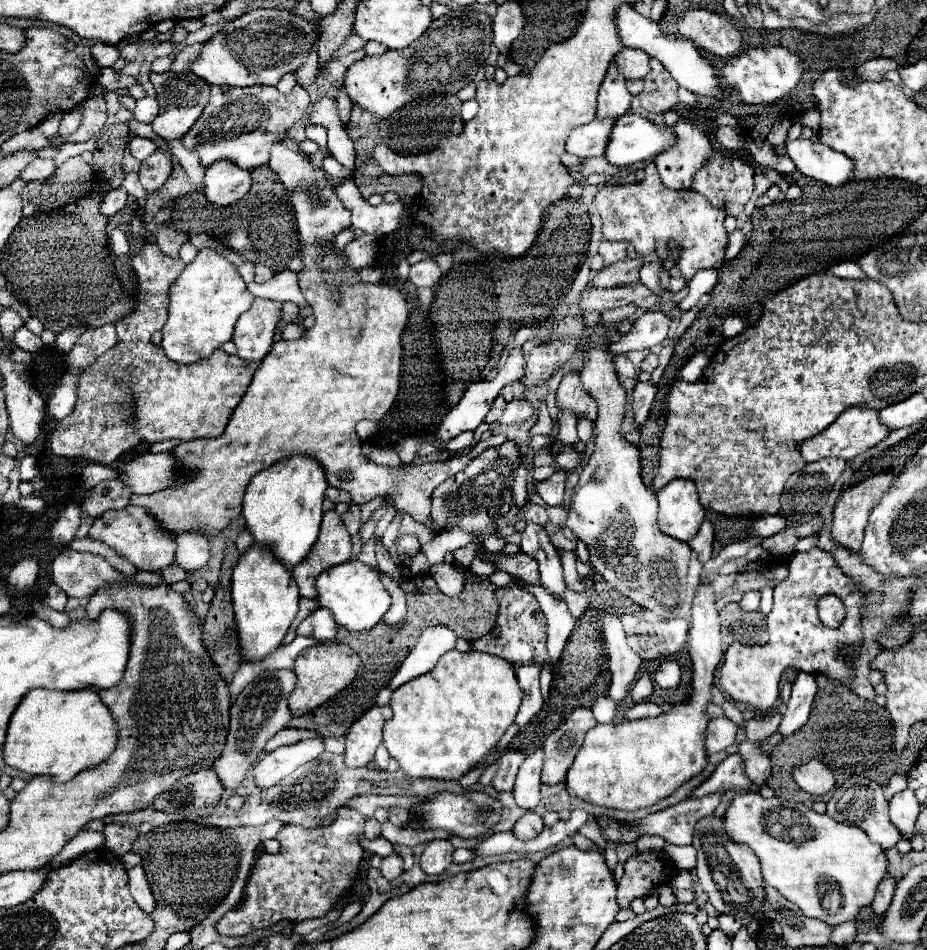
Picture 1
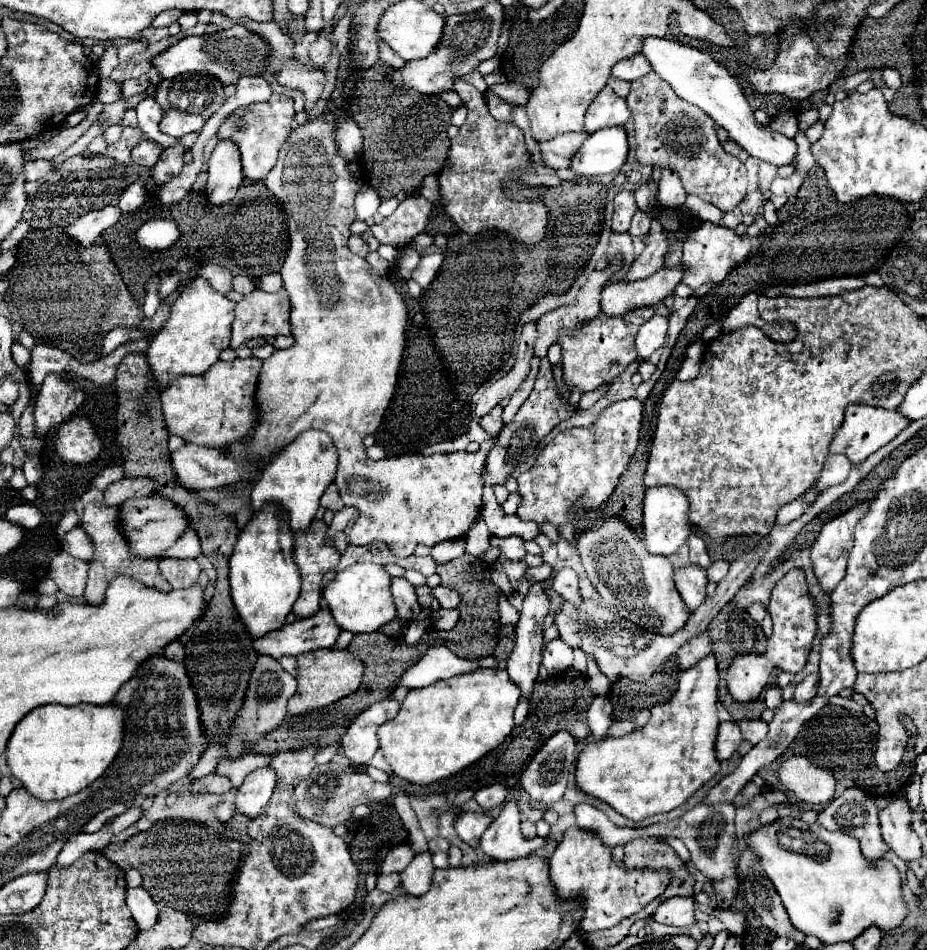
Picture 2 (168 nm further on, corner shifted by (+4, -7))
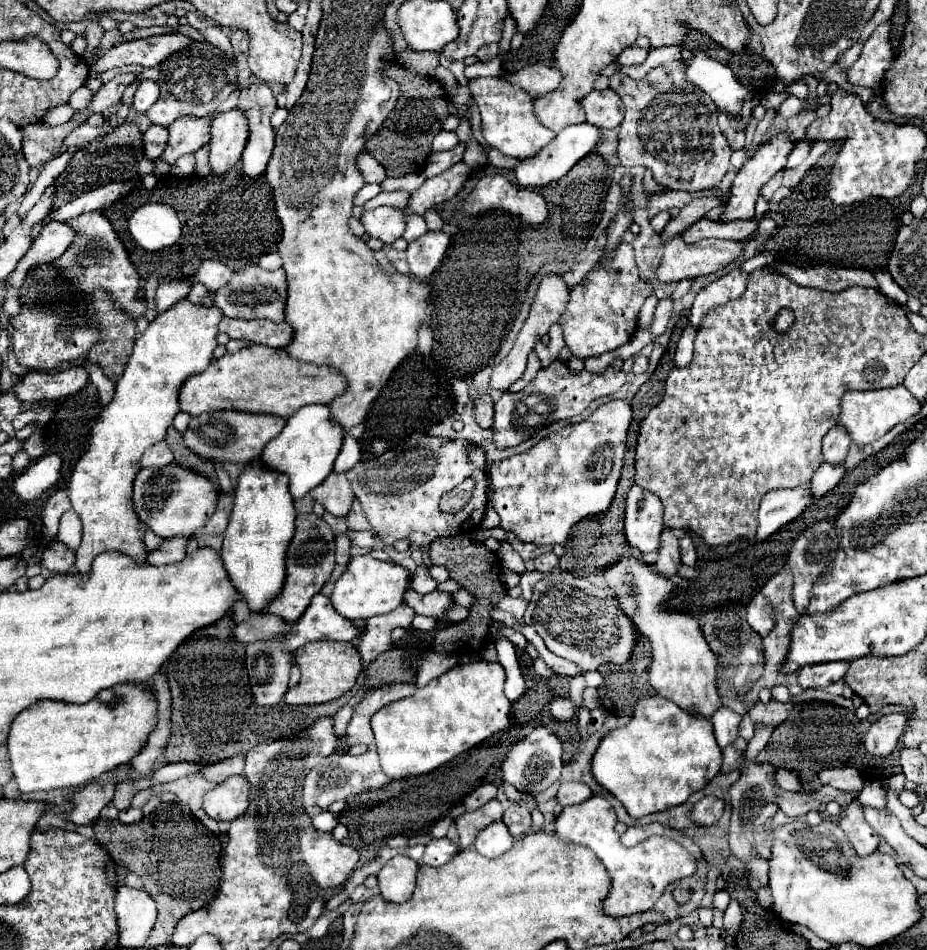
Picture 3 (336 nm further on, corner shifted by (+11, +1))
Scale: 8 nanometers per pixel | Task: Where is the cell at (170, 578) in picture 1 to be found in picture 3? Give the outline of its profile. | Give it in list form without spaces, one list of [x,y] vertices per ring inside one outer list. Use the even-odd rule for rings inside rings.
[[[184,537],[164,539],[160,549],[148,553],[148,563],[156,565],[156,567],[178,563],[180,559],[186,557],[186,545],[188,545],[188,539],[184,539]]]

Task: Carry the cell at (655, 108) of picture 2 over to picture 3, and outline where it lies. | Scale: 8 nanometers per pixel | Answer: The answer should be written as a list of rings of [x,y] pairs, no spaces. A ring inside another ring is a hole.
[[[670,61],[660,67],[654,67],[646,73],[646,77],[638,81],[618,71],[610,77],[610,89],[614,89],[626,105],[626,115],[620,123],[618,133],[618,159],[622,165],[642,165],[652,171],[654,179],[660,185],[678,191],[706,193],[720,185],[720,181],[728,173],[732,151],[718,129],[716,105],[712,103],[712,99],[708,99],[708,95],[704,95],[700,89],[696,89],[684,79],[680,61]]]

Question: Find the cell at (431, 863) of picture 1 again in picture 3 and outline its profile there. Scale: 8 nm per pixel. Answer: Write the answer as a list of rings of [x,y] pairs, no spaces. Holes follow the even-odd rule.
[[[406,855],[392,857],[378,873],[380,895],[392,903],[402,903],[412,897],[416,887],[418,863]]]

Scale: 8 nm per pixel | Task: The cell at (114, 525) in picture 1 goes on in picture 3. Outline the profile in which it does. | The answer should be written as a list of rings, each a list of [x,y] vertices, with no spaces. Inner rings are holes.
[[[174,463],[160,467],[160,469],[142,469],[142,471],[138,471],[138,475],[134,479],[134,511],[148,529],[152,529],[156,535],[160,535],[164,539],[176,537],[176,535],[192,537],[200,527],[204,527],[204,523],[216,511],[216,503],[218,503],[216,487],[208,479],[200,477],[198,473],[192,473],[190,469],[182,469]]]

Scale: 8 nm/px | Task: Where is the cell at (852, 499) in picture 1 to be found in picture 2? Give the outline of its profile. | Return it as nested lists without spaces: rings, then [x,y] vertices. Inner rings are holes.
[[[861,503],[823,525],[817,541],[811,547],[813,573],[819,579],[821,591],[833,591],[845,575],[845,563],[853,547],[853,529],[867,511],[869,503]]]

